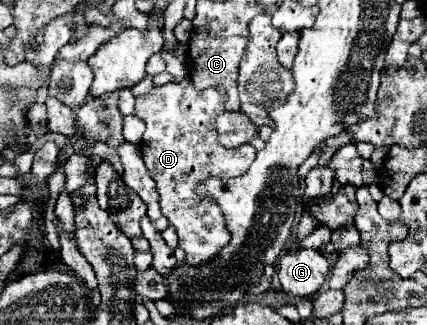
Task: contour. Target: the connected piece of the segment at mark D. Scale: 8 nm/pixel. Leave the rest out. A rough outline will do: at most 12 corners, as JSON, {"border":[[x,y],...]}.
{"border":[[169,82],[135,100],[139,150],[189,266],[231,240],[195,188],[241,176],[219,144],[227,92]]}

